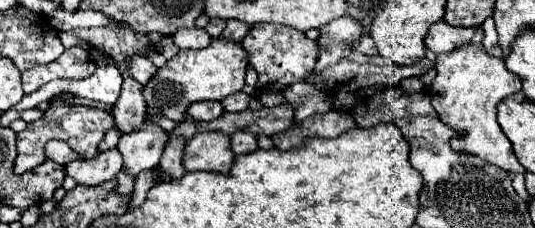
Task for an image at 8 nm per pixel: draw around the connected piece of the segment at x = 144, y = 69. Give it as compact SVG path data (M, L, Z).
M134 58L132 66L130 66L130 74L134 78L138 78L140 84L148 84L148 80L152 80L154 72L158 72L158 68L148 58Z

